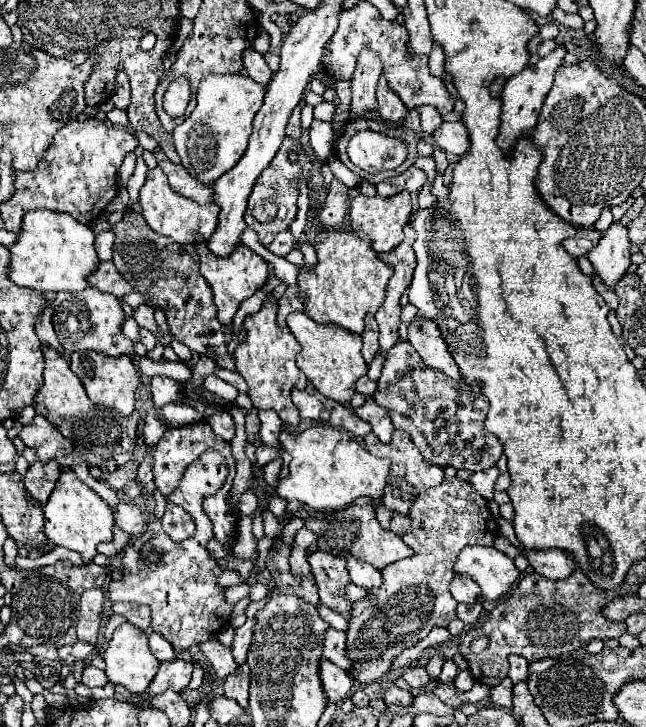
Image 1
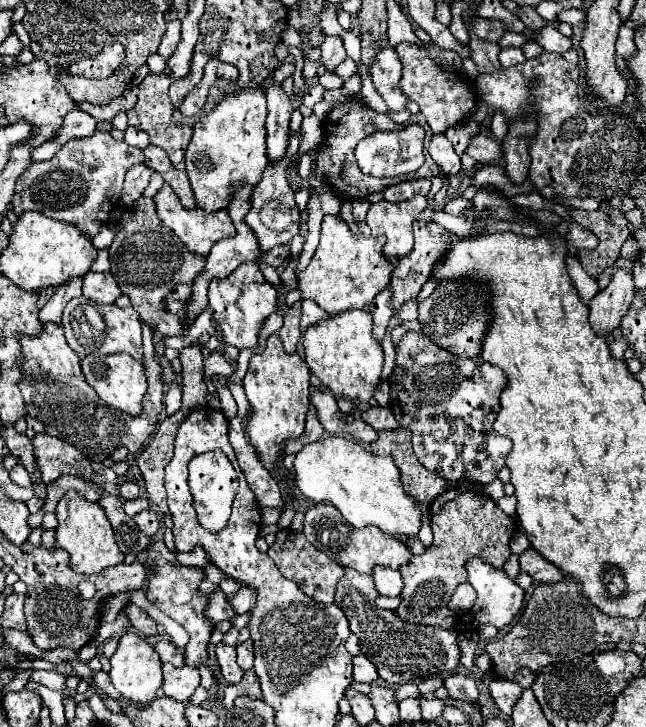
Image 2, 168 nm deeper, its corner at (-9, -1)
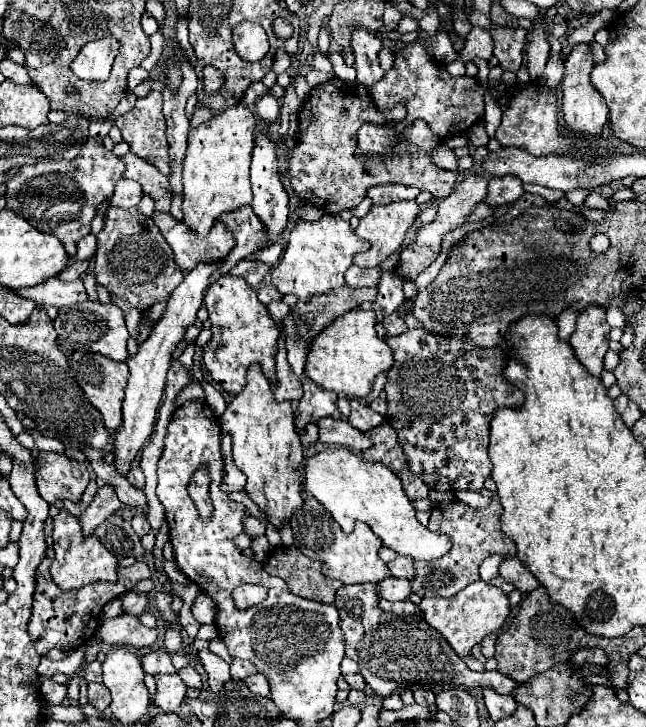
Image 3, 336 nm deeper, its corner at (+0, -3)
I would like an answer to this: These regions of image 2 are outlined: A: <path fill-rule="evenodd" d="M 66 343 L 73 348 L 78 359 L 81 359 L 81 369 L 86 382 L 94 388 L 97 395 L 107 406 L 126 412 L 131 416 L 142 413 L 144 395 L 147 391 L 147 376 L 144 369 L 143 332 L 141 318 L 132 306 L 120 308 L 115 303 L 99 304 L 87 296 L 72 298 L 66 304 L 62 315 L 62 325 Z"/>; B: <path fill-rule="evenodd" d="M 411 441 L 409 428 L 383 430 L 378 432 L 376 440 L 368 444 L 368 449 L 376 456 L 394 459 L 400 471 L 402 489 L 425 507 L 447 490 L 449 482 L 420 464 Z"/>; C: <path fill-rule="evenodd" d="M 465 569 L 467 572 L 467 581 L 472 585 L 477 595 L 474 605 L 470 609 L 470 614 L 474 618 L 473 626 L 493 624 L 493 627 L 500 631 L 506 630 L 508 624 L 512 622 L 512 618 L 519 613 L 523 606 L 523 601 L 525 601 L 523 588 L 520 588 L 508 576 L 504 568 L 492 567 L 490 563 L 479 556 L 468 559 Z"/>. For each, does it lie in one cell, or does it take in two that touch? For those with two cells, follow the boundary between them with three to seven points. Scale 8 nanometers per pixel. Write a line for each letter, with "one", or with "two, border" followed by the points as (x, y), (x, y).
A: two, border (81, 359), (90, 352), (103, 354), (125, 352), (142, 363)
B: one
C: one

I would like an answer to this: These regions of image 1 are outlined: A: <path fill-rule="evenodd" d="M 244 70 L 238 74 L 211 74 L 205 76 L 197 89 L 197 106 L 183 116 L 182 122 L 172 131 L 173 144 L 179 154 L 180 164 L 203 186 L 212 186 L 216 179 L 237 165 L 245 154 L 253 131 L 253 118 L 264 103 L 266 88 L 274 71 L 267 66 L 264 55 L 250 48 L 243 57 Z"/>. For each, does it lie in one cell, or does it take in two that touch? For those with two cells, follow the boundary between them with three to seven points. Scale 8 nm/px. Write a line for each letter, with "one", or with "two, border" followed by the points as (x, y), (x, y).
A: two, border (243, 71), (254, 80), (264, 89)

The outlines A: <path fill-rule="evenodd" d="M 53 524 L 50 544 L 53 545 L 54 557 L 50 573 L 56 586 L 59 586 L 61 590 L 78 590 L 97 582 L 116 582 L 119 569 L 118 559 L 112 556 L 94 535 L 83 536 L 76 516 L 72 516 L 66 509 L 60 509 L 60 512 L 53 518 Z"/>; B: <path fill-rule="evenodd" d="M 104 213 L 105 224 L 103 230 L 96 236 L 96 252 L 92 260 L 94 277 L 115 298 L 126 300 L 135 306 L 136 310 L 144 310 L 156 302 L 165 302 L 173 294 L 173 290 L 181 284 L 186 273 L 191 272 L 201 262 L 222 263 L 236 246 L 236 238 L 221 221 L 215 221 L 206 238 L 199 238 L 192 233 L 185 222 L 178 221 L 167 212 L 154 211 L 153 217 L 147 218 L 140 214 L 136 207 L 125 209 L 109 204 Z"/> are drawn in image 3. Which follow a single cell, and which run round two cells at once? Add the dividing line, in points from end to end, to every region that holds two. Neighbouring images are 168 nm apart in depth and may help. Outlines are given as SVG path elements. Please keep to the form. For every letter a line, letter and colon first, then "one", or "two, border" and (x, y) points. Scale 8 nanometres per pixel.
A: one
B: two, border (152, 218), (152, 221), (170, 248), (174, 263), (185, 273)

